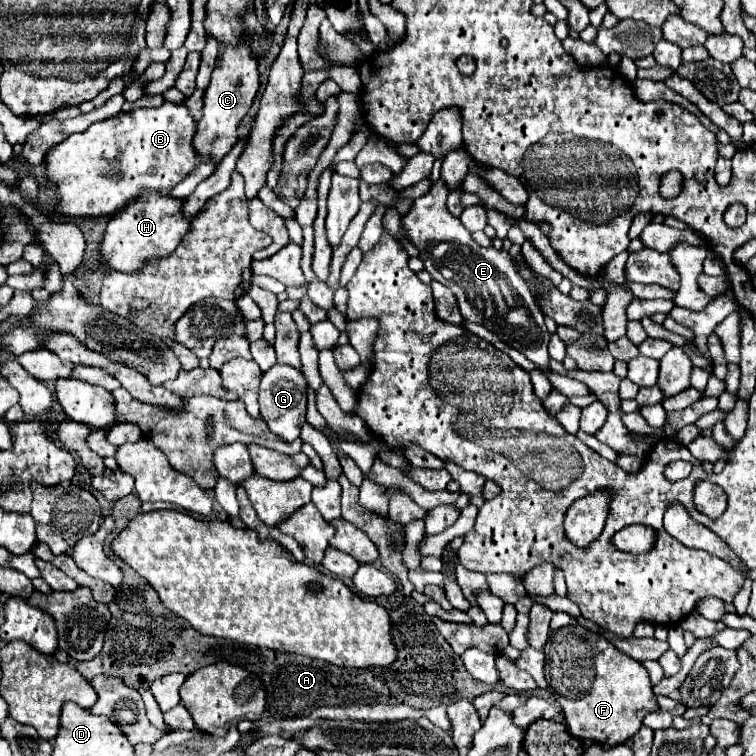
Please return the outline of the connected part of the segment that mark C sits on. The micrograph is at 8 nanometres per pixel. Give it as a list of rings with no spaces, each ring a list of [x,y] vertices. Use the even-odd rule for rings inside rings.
[[[220,45],[218,65],[212,73],[210,87],[204,91],[204,109],[202,109],[204,115],[198,121],[198,129],[192,141],[200,159],[218,165],[222,157],[232,151],[232,147],[238,143],[238,123],[250,111],[258,87],[260,87],[258,63],[250,57],[250,49]]]

